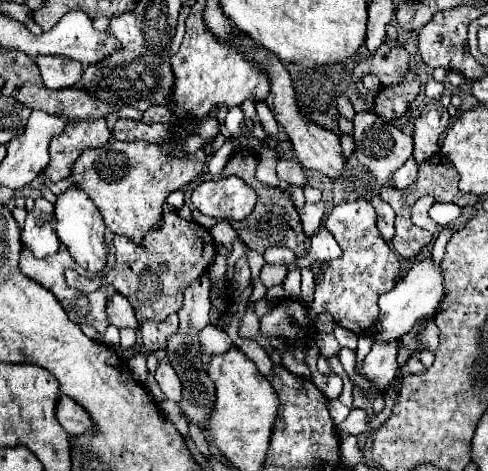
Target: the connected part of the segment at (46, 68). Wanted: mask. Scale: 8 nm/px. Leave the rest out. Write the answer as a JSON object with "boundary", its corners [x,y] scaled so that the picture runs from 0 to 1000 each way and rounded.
{"boundary":[[[78,119],[74,136],[94,187],[148,187],[164,174],[172,149],[160,127],[135,119]]]}

